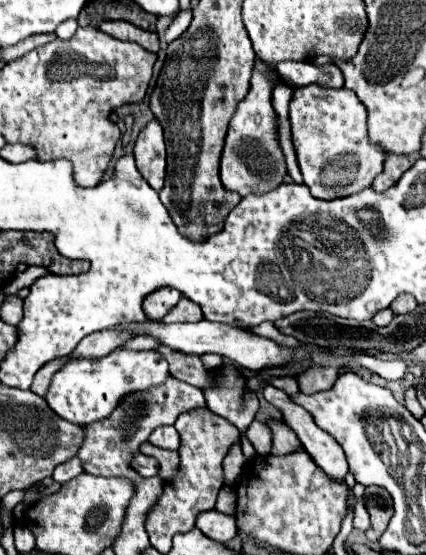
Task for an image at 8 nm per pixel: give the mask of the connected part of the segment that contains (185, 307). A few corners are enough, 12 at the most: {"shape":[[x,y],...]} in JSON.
{"shape":[[181,298],[179,304],[161,320],[199,322],[203,312],[191,300]]}

